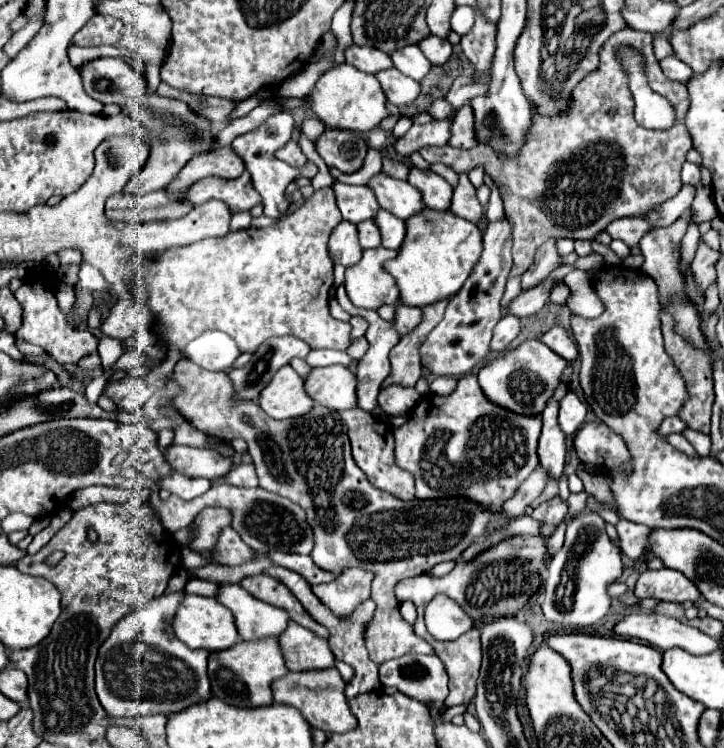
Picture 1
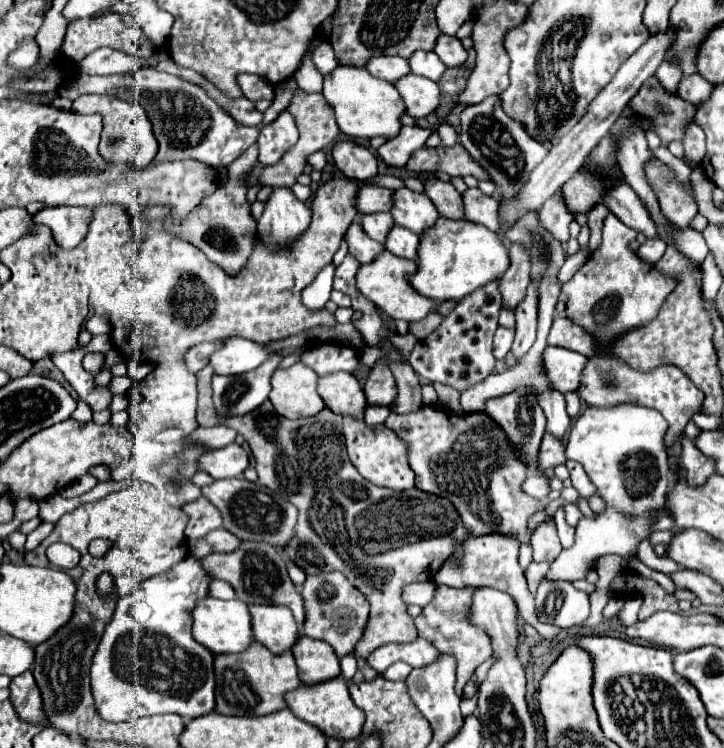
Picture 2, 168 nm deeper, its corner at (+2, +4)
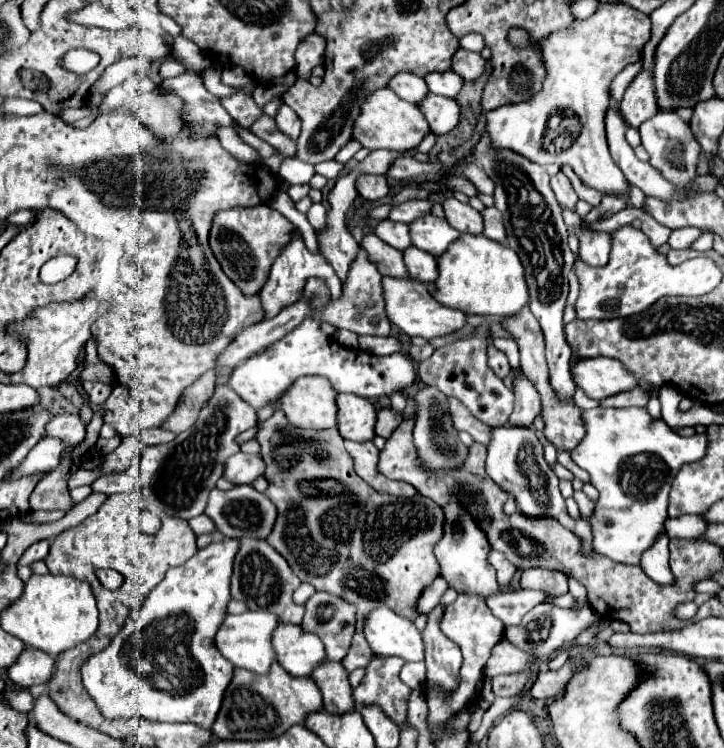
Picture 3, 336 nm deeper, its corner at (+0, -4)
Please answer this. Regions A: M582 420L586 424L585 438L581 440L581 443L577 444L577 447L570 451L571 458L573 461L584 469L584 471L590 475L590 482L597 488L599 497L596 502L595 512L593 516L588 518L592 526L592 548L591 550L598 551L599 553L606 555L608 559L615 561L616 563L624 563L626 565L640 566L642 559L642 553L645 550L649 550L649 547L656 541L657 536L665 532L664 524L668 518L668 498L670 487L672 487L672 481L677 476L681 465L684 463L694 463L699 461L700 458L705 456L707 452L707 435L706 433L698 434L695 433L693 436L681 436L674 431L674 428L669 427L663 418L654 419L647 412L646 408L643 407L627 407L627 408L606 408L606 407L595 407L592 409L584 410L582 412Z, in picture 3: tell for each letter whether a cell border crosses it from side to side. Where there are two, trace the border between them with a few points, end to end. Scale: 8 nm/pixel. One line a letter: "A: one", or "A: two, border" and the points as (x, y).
A: one

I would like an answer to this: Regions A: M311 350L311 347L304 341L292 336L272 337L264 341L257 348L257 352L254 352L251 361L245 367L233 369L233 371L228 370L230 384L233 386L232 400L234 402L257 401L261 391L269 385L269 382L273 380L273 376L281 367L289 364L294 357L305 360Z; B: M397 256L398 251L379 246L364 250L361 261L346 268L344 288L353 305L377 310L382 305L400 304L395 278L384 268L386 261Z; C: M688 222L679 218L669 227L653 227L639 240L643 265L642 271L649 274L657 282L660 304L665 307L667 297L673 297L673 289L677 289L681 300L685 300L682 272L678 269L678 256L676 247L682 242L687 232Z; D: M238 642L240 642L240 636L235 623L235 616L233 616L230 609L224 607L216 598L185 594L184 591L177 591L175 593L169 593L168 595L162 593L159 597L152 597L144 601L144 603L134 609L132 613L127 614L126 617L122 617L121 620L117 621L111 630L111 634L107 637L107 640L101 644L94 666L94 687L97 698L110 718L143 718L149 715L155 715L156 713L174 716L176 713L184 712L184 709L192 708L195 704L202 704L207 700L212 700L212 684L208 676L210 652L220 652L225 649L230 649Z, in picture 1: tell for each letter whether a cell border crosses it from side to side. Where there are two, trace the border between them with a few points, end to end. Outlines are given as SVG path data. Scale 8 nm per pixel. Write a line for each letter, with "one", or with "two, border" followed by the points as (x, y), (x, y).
A: one
B: one
C: one
D: two, border (186, 594), (176, 608), (171, 628), (175, 635), (191, 648), (204, 648), (209, 652)

